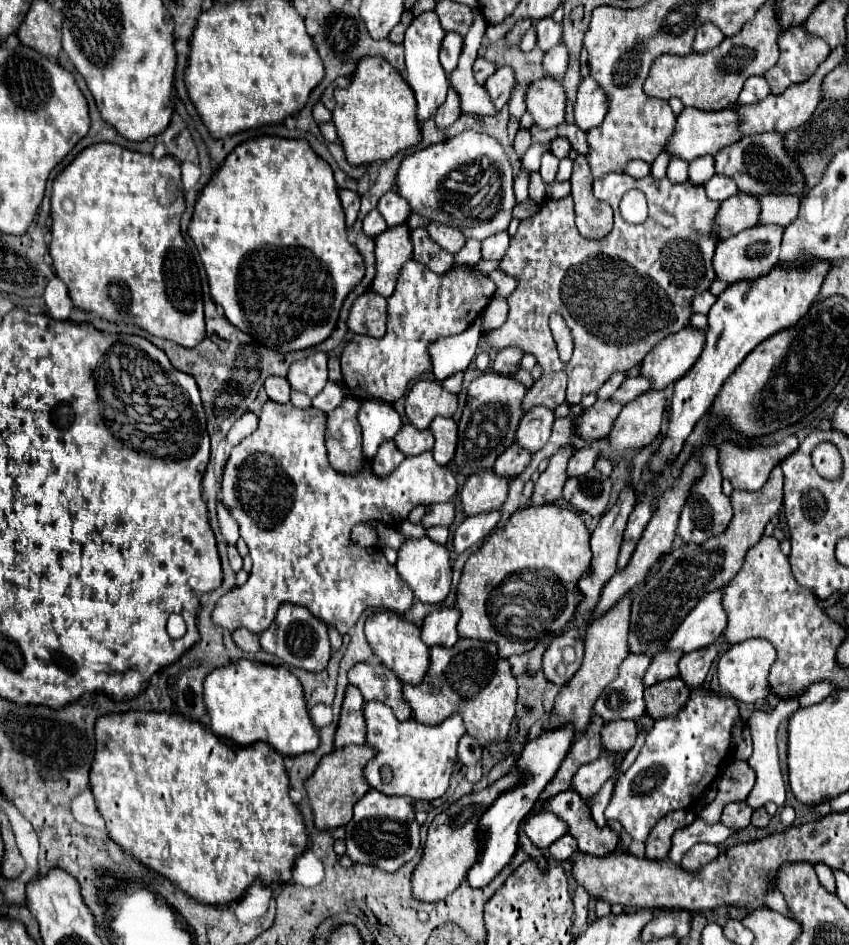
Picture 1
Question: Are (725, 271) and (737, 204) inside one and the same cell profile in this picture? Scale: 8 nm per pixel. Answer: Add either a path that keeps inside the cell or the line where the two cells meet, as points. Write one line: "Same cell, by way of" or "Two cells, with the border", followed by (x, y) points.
Two cells, with the border (719, 240), (729, 239), (730, 237), (738, 235), (738, 233), (741, 233), (746, 229), (751, 229), (752, 227), (755, 227), (758, 224)

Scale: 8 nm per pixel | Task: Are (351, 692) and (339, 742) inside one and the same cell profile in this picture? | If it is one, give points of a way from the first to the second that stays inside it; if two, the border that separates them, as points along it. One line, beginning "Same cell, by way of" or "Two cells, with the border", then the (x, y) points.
Same cell, by way of (344, 720)

